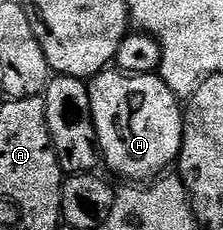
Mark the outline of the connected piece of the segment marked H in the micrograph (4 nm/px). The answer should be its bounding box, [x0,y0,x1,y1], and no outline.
[89,70,183,182]

